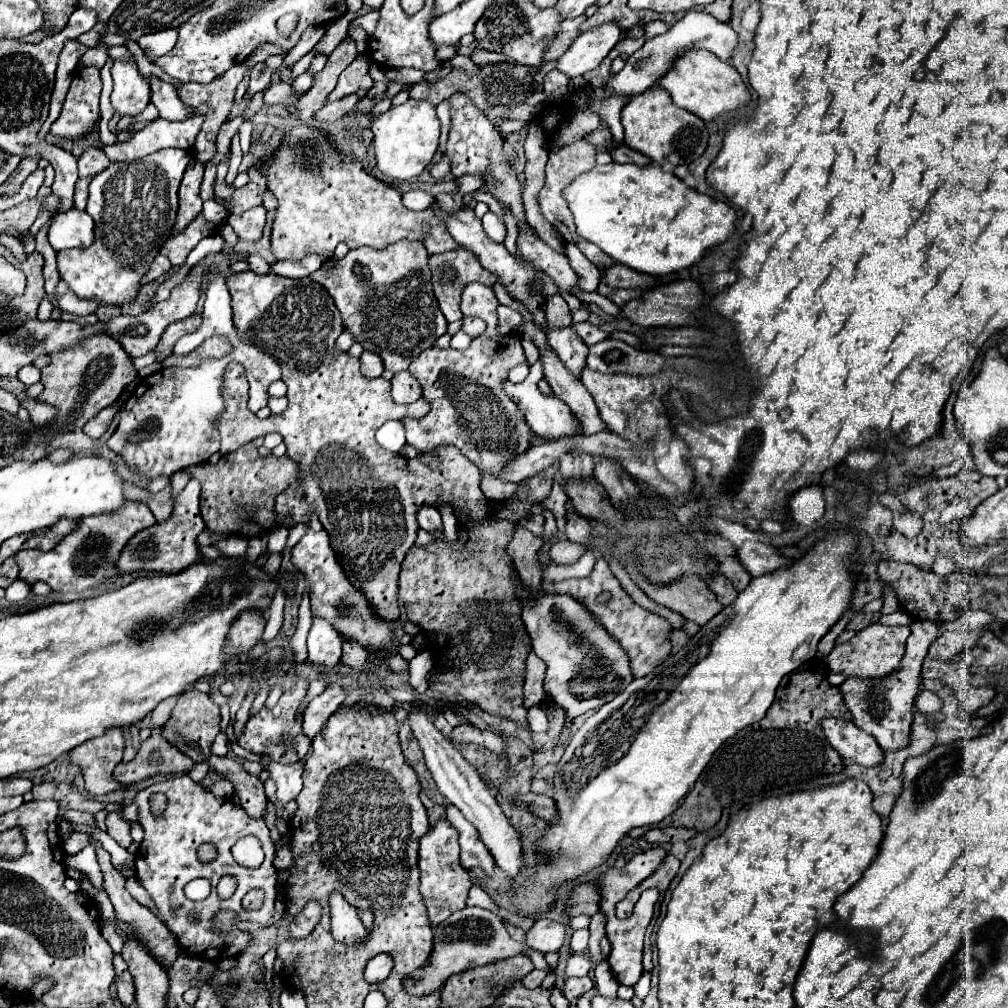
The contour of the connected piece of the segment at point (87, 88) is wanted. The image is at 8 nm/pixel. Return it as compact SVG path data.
M81 68L75 72L61 116L53 122L51 134L57 138L81 138L93 132L101 118L99 110L101 78L97 68Z

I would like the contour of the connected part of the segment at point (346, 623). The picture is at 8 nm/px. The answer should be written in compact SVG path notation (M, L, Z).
M309 516L305 536L291 550L291 562L299 572L305 574L309 582L311 612L315 616L325 618L339 634L343 634L345 638L353 638L363 646L369 646L369 642L383 642L389 638L391 624L377 620L369 610L365 596L361 596L361 592L353 588L353 584L349 584L345 572L341 572L337 564L337 558L333 556L333 550L329 546L329 536L317 516Z

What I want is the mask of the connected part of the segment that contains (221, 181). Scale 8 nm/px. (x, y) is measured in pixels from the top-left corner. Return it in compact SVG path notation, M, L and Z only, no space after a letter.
M219 163L217 165L214 194L215 196L221 197L223 199L229 199L231 197L231 194L233 194L233 192L235 191L235 188L225 182L227 172L228 164Z

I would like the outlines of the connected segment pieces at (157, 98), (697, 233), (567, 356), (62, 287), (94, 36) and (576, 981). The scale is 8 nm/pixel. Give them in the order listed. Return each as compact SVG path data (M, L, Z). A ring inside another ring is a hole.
M149 76L149 84L151 84L151 102L157 106L159 116L161 118L169 118L169 120L183 120L189 118L191 112L187 110L185 104L181 104L177 90L173 88L173 84L159 80L157 76Z
M611 162L607 166L595 166L593 170L579 174L563 190L563 198L569 204L577 234L581 238L599 246L615 262L637 272L657 276L695 264L711 246L721 244L729 238L735 222L735 210L731 206L687 188L677 176L661 172L655 164L637 166Z
M559 328L559 330L547 330L547 342L557 352L561 362L567 366L567 370L573 376L581 376L587 360L587 346L583 340L573 332L573 328Z
M63 280L57 284L57 294L59 294L59 310L61 312L85 316L85 314L93 314L99 308L97 300L79 298Z
M97 22L97 24L89 32L79 36L79 41L90 48L95 47L99 42L99 37L105 32L103 27L103 23Z
M583 976L583 978L569 978L567 982L565 982L565 998L569 1000L569 1002L575 1002L579 996L583 996L583 994L587 994L589 990L593 990L595 988L595 984L593 984L593 980L589 978L589 976Z

